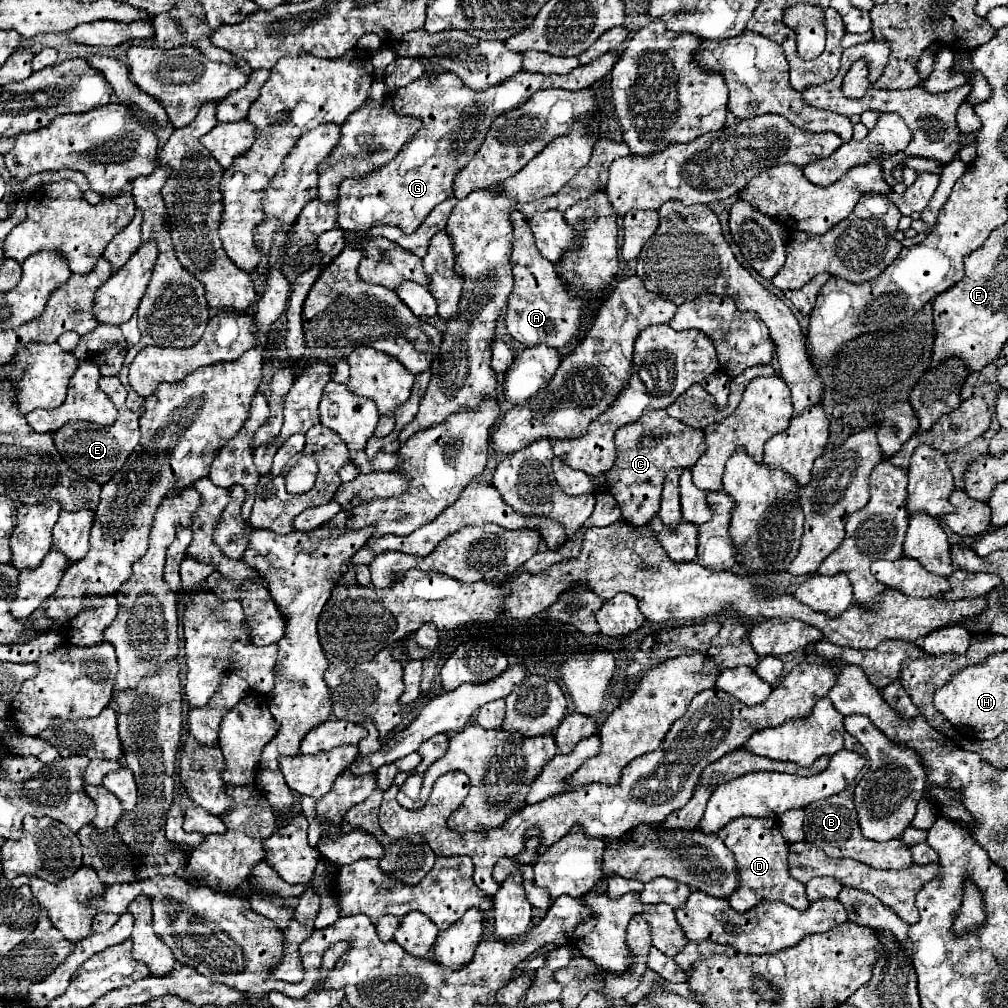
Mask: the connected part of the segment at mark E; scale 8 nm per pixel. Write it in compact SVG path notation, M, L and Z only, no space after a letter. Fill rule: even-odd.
M101 377L101 391L107 393L109 399L117 407L119 415L117 415L115 425L109 425L107 429L103 429L103 427L91 425L87 421L75 421L75 423L67 423L67 425L63 425L63 429L57 429L55 433L51 433L55 449L59 451L59 455L67 463L67 467L75 469L75 473L79 473L81 477L87 477L99 485L107 483L123 467L123 463L127 461L127 457L135 451L135 447L139 443L139 415L133 413L131 409L127 409L127 405L125 405L127 389L123 387L123 383L117 377Z

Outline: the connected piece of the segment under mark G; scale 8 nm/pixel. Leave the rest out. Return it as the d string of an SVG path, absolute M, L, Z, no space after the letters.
M605 53L593 63L581 65L567 75L543 75L521 71L499 85L493 85L487 91L471 91L455 77L455 73L441 73L435 81L427 81L427 77L419 77L397 89L391 95L395 113L403 113L409 117L421 119L421 129L415 133L407 145L395 155L395 159L383 169L375 169L367 177L347 179L339 185L339 219L337 225L345 231L367 231L373 225L389 223L397 225L403 231L415 231L425 217L431 213L435 205L453 197L453 177L455 173L469 163L471 155L481 145L491 121L511 109L523 105L535 91L547 87L559 87L567 91L587 89L591 83L603 79L611 67L615 65L617 55Z

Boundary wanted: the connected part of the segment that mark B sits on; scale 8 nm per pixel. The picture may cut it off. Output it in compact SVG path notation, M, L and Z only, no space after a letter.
M855 783L849 785L843 793L813 801L811 805L805 807L807 821L805 821L805 839L819 849L823 849L829 857L851 857L857 861L863 861L875 869L909 869L913 867L911 861L911 847L905 845L903 839L891 839L891 841L869 841L867 837L861 835L857 813L855 813L855 803L853 803L853 791Z

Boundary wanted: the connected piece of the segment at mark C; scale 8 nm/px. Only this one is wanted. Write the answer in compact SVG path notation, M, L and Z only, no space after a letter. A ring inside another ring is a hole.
M665 411L645 413L639 421L623 425L615 433L617 461L607 475L609 491L619 503L623 519L631 525L645 525L657 515L661 503L661 487L669 469L693 467L705 451L705 435L701 429L691 429L681 421L671 419Z

